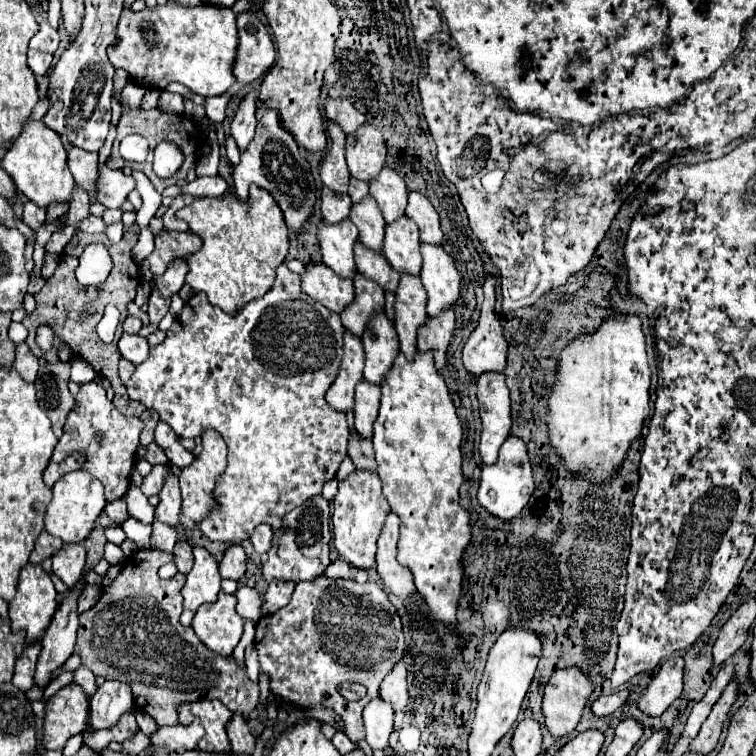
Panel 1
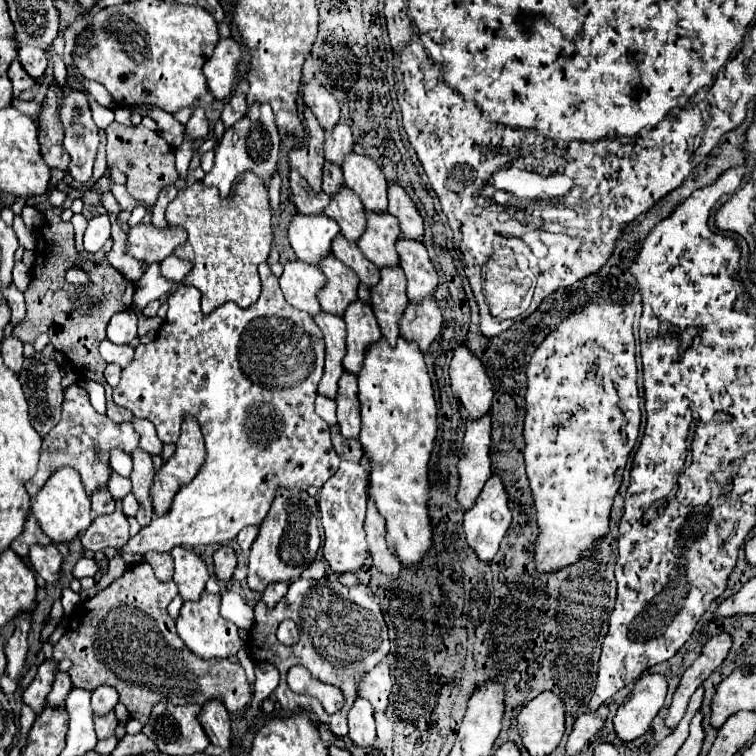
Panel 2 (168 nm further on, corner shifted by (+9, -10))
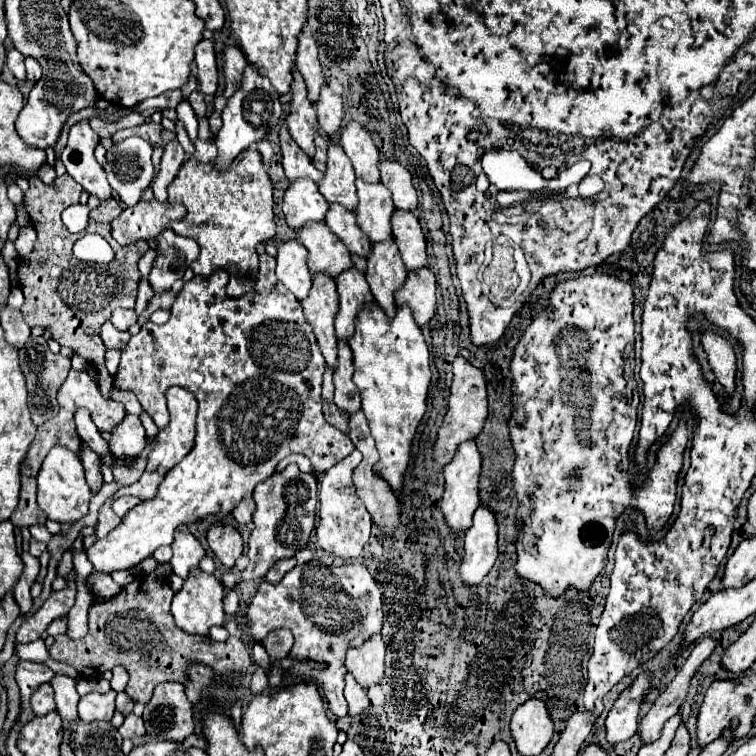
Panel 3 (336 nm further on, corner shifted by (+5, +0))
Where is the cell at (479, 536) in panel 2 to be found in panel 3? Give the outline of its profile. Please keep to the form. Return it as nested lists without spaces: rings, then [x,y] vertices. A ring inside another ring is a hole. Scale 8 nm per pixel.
[[[481,505],[465,533],[465,555],[461,563],[461,577],[465,583],[479,585],[479,581],[491,571],[497,559],[497,539],[497,517],[489,505]]]

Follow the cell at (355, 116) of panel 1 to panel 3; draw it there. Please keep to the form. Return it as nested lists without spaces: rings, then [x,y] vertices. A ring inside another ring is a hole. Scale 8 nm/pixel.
[[[301,33],[299,35],[299,49],[297,49],[297,71],[303,75],[307,89],[309,89],[309,101],[317,103],[321,87],[327,85],[327,79],[323,75],[323,67],[317,57],[317,43],[311,35]]]

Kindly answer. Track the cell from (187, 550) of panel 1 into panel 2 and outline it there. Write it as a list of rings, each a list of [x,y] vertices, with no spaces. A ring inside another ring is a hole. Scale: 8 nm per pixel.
[[[147,553],[145,561],[151,563],[155,575],[161,581],[167,581],[167,579],[173,577],[173,559],[171,559],[169,553]]]

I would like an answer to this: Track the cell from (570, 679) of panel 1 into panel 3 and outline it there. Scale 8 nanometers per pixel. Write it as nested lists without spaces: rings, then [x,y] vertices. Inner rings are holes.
[[[529,699],[519,705],[511,717],[511,733],[521,755],[539,755],[555,735],[547,705],[541,699]]]

